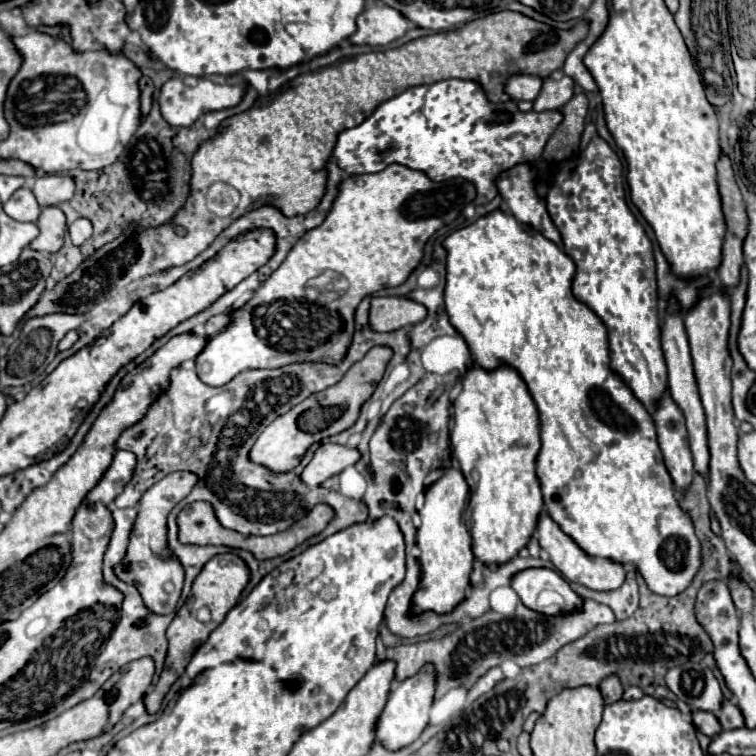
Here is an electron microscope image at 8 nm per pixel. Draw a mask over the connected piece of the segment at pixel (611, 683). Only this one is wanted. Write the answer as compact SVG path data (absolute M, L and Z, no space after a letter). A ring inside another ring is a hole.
M615 675L607 677L605 681L601 681L599 683L599 691L601 691L601 695L603 695L603 699L605 699L607 705L619 701L621 695L623 695L623 687L621 687L621 683L619 683L619 679Z

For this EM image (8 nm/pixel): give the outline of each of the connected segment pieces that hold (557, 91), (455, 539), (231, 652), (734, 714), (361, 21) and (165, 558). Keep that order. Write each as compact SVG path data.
M561 77L561 79L543 79L541 93L533 101L533 109L561 109L571 97L573 97L573 79Z
M445 467L445 475L427 489L425 505L419 511L421 527L417 531L417 545L421 549L421 579L417 591L411 597L411 615L421 615L425 611L445 615L465 599L475 561L471 551L471 535L467 531L467 503L469 485L465 477L461 471Z
M385 515L379 521L357 523L339 531L319 545L309 547L305 553L285 561L281 567L273 569L263 581L237 605L233 607L225 621L209 635L209 639L197 649L191 663L187 665L187 679L195 679L201 671L213 665L233 663L237 659L265 661L277 673L283 675L289 687L297 689L301 685L311 685L315 693L315 715L305 719L305 731L317 727L321 721L331 717L343 703L347 693L359 683L359 679L375 663L375 639L379 625L383 621L383 609L389 593L405 577L405 543L399 525L393 517Z
M723 701L723 707L721 707L721 711L717 713L717 717L719 717L719 723L721 723L721 727L723 727L725 731L727 731L727 729L739 729L739 727L745 725L745 719L741 719L739 707L735 707L735 705L729 703L729 701Z
M385 5L367 7L357 17L357 31L351 35L353 45L387 45L411 27L411 23L395 9Z
M177 471L171 473L167 477L163 477L159 483L155 483L141 499L137 511L137 523L127 547L127 557L121 565L123 575L133 575L133 579L137 581L135 587L139 589L145 605L159 613L159 615L167 615L173 613L177 607L177 601L181 597L181 589L183 589L183 581L185 581L185 569L181 567L181 561L173 555L173 551L169 551L169 541L167 541L167 517L171 513L171 509L185 499L185 495L189 495L189 491L195 487L197 483L197 475L189 473L189 471Z

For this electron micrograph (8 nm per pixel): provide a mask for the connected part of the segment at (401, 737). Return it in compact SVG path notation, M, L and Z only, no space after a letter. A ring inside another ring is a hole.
M425 665L417 675L395 685L389 693L385 709L381 711L381 715L377 719L375 741L381 743L387 751L399 751L399 749L411 745L415 739L419 739L419 735L427 727L433 695L435 695L435 671L431 665Z

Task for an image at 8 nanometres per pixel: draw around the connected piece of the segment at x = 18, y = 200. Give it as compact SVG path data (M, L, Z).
M21 187L17 189L5 203L3 203L3 211L17 221L35 221L41 213L41 207L35 199L35 195L31 193L31 189Z

